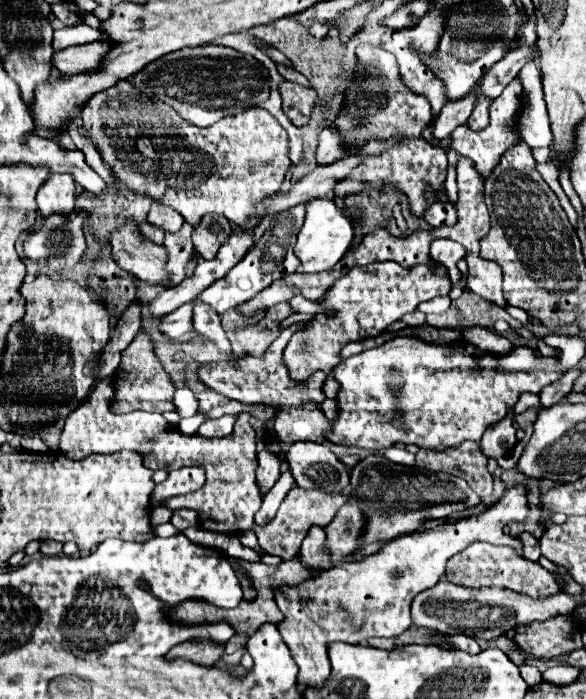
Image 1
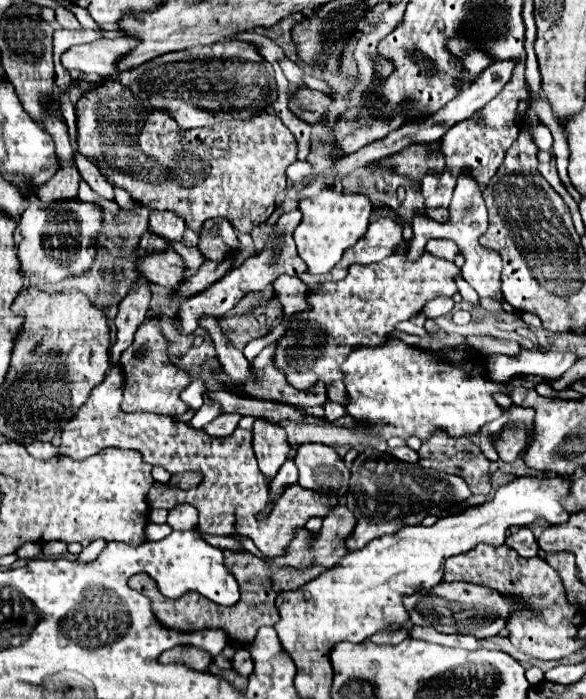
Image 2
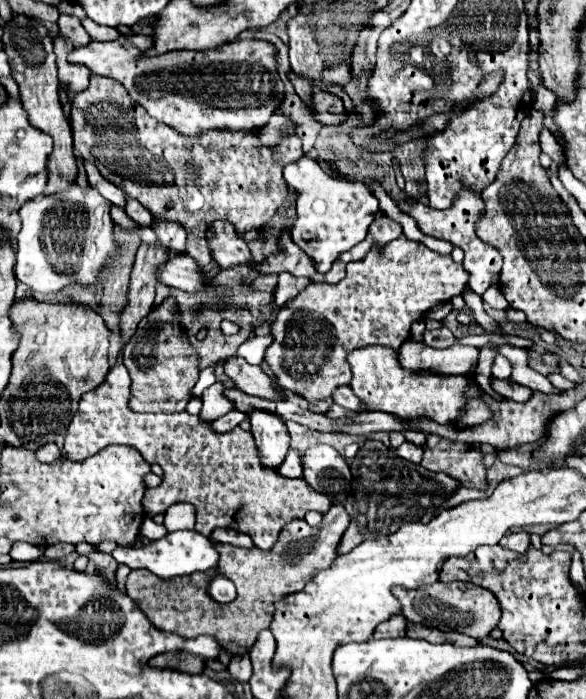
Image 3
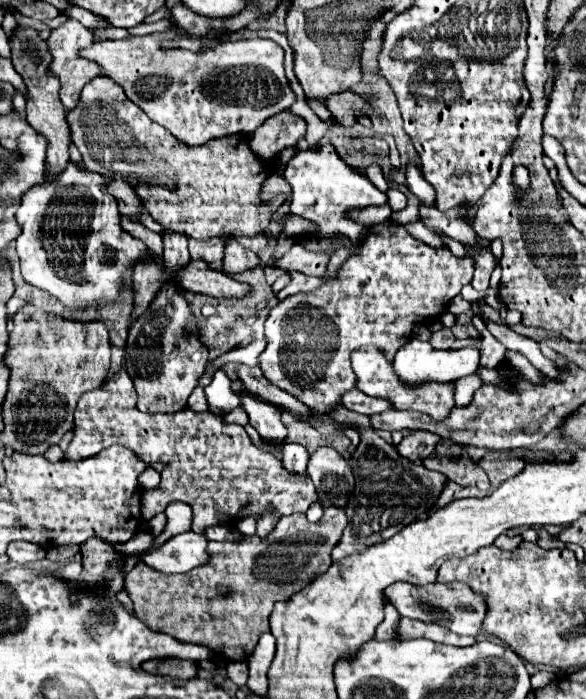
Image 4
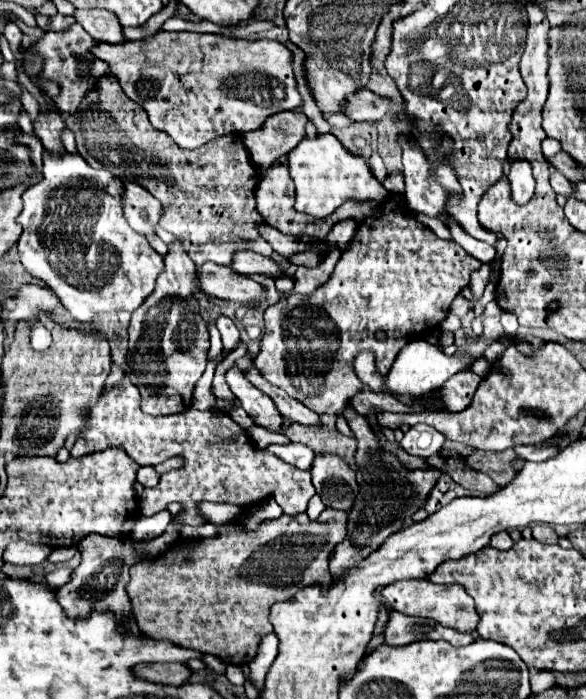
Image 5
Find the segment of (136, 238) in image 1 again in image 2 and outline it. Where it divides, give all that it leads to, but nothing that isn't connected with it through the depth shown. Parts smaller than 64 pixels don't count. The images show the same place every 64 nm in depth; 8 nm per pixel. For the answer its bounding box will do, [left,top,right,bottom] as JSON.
[138,248,186,290]

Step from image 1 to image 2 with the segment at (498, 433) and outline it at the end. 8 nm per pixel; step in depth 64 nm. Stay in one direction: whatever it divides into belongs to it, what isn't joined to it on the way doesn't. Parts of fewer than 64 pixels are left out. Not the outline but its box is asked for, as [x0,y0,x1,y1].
[494,424,528,462]

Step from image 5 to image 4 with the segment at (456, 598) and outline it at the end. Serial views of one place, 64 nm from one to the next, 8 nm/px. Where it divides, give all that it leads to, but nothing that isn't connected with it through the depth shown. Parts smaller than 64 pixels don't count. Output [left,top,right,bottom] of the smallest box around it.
[384,582,486,636]

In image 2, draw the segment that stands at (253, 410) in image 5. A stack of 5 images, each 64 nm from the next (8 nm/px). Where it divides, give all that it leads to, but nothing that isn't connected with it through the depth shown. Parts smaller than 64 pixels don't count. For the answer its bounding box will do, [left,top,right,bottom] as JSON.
[252,418,292,478]

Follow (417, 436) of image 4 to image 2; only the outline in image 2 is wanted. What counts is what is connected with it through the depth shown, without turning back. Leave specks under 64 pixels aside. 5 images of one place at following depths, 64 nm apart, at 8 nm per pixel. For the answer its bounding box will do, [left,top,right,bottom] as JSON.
[392,446,418,462]

